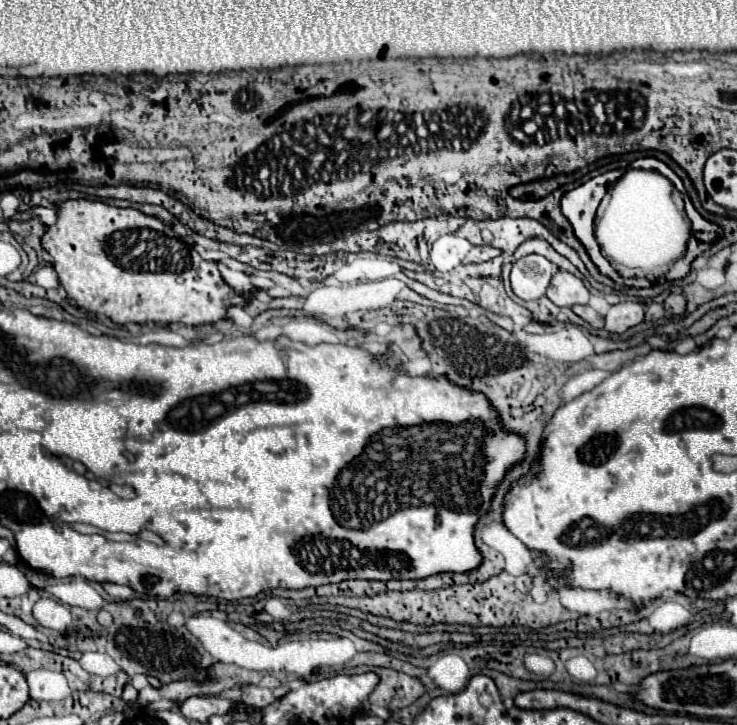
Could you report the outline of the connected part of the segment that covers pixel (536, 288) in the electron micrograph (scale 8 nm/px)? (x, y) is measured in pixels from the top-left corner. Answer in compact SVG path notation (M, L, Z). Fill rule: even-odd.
M528 254L512 264L510 284L512 292L522 300L536 300L546 294L556 266L540 254Z

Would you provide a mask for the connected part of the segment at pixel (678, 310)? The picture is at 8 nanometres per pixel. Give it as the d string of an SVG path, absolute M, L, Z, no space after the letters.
M668 294L668 298L664 300L664 310L666 316L682 316L686 312L686 298L682 294Z

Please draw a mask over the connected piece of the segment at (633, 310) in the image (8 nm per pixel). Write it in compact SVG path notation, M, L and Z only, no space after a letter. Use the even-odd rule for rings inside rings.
M618 302L606 312L604 328L612 334L622 334L624 330L640 324L644 320L644 304L640 302Z

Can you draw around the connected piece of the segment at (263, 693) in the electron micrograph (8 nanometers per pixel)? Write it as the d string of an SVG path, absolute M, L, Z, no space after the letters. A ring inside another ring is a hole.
M246 684L246 686L240 686L240 704L246 704L250 708L266 708L268 704L272 704L276 698L284 696L288 692L288 688L260 688L260 686L252 686L252 684Z

